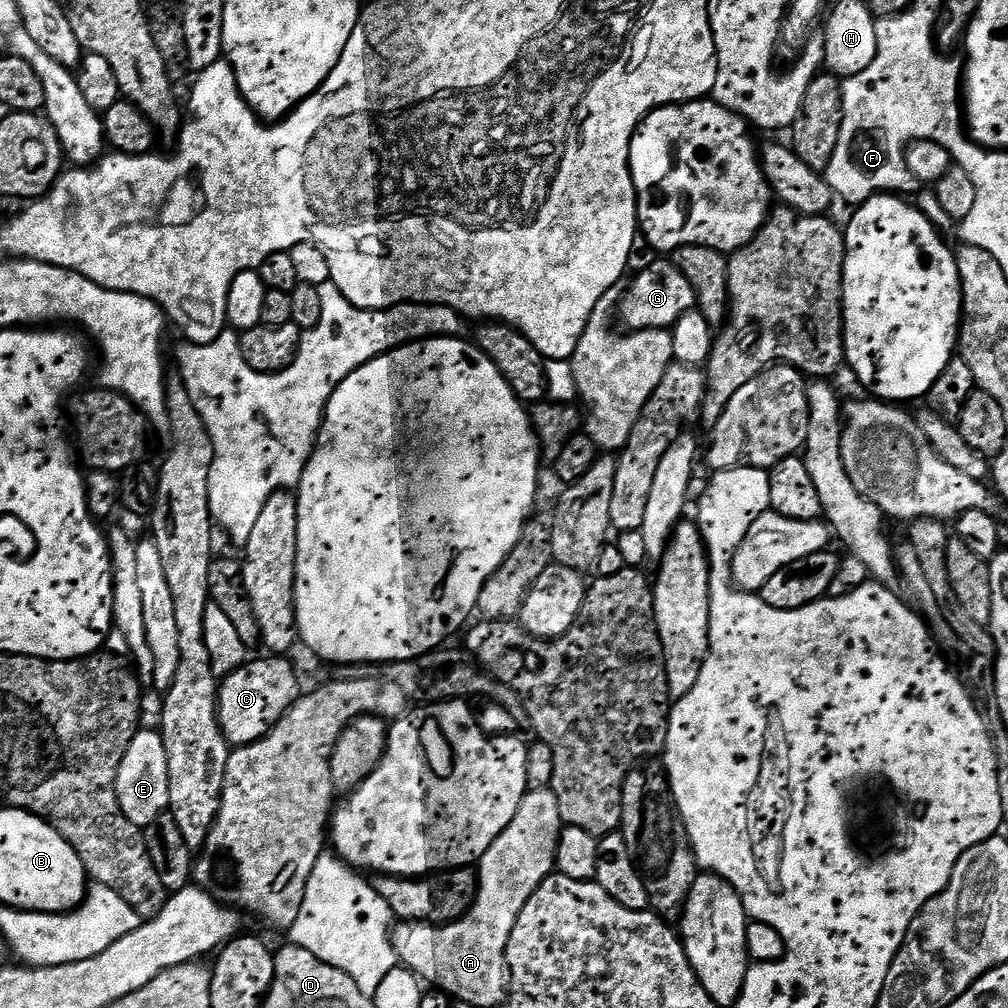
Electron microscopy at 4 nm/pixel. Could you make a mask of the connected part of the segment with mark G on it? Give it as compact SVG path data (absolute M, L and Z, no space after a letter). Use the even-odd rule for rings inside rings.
M656 258L649 268L644 268L632 280L628 292L623 293L622 299L618 305L618 316L622 321L623 327L633 332L641 332L642 330L650 330L651 328L671 329L678 322L678 318L682 318L688 312L695 312L698 308L698 297L694 286L690 286L690 278L686 278L686 274L682 274L682 270L678 270L678 266L668 258Z

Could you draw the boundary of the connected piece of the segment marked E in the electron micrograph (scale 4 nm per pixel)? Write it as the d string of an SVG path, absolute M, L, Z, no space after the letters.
M141 730L136 733L136 737L132 739L130 746L126 746L126 758L122 758L122 766L118 766L116 793L118 794L118 802L122 806L122 814L126 814L126 818L130 818L130 822L134 822L141 830L147 828L149 824L169 811L170 770L166 762L166 746L159 731L147 732L147 730Z

